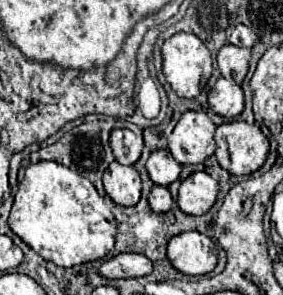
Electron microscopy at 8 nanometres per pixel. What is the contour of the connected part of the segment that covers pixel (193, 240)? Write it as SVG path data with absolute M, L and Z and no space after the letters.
M183 232L169 240L167 258L183 274L207 274L217 266L217 248L201 232Z

